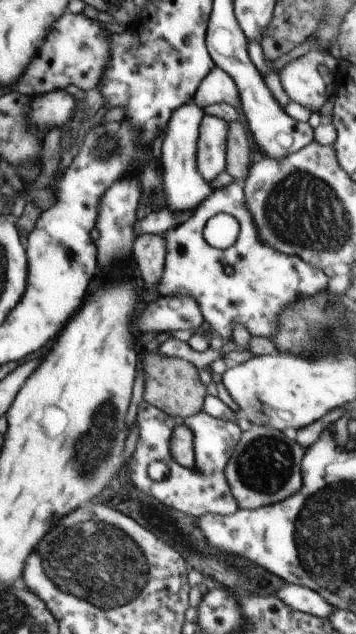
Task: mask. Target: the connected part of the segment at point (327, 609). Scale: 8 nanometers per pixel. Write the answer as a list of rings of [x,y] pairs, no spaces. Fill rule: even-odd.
[[[293,583],[284,584],[278,589],[275,596],[279,597],[287,606],[316,617],[328,618],[336,610],[318,592]]]

